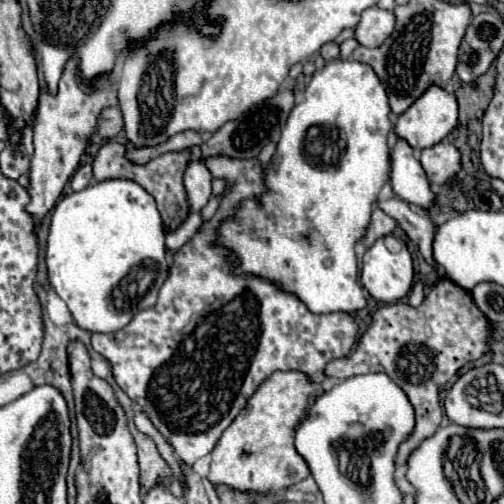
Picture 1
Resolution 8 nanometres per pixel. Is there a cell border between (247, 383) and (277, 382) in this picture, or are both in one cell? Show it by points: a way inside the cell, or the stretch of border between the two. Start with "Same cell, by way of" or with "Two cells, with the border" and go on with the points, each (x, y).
Two cells, with the border (241, 410), (245, 408), (249, 398), (255, 393), (261, 382), (264, 382), (265, 378), (271, 376), (273, 372), (277, 370), (300, 370), (303, 372)

